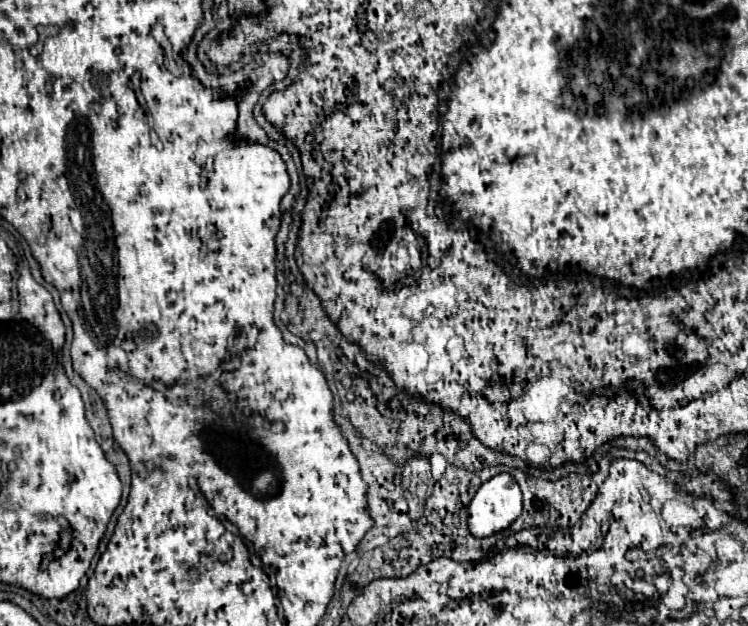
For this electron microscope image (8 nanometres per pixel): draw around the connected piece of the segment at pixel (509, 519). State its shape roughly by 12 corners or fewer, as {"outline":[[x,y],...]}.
{"outline":[[508,473],[470,501],[468,529],[484,539],[510,527],[522,491]]}

